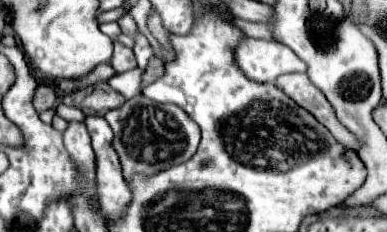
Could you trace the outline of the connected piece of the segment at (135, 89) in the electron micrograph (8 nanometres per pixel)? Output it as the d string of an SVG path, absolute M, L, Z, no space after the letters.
M136 68L132 72L124 72L124 74L116 74L108 80L108 84L120 92L126 100L136 96L136 94L142 94L142 86L140 86L140 76L142 76L142 70Z

